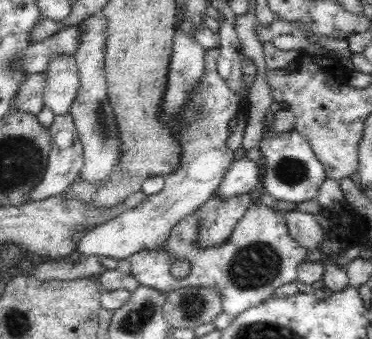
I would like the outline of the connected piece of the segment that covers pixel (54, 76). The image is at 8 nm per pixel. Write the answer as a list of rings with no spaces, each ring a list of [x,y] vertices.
[[[55,58],[47,70],[47,88],[43,92],[45,106],[55,112],[55,116],[63,116],[71,112],[71,106],[77,100],[77,92],[81,86],[81,72],[77,60],[73,58]]]

